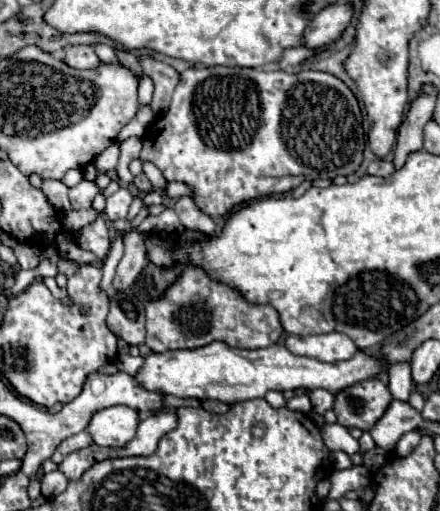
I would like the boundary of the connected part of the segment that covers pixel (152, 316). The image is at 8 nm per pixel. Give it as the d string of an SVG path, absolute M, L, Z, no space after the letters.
M188 263L180 277L164 295L146 305L146 345L156 351L198 349L214 341L224 341L238 349L260 349L282 339L278 311L272 305L248 303L242 293L228 283L214 281L202 267Z

